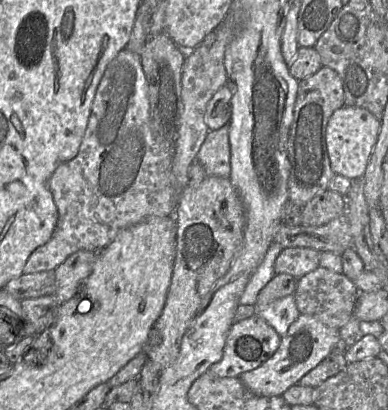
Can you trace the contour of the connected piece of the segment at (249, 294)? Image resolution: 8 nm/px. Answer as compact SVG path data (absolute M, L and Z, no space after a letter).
M273 242L268 248L264 259L251 275L244 292L239 299L239 305L254 305L260 290L274 277L276 258L284 249L279 243Z

